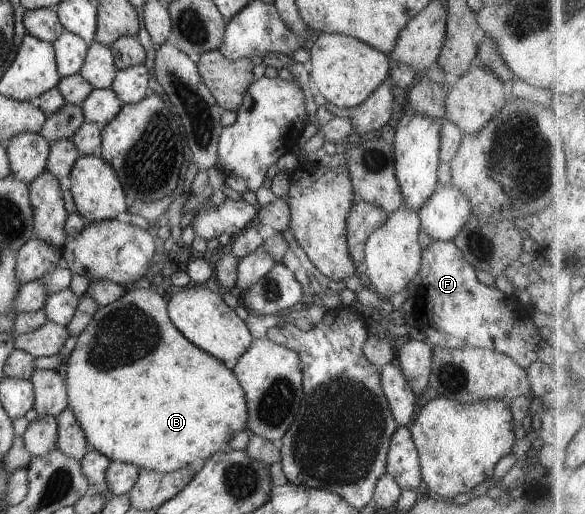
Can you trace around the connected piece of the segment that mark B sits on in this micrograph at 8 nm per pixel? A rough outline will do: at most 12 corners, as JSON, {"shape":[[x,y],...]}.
{"shape":[[132,288],[62,369],[112,462],[202,464],[247,425],[232,369]]}

